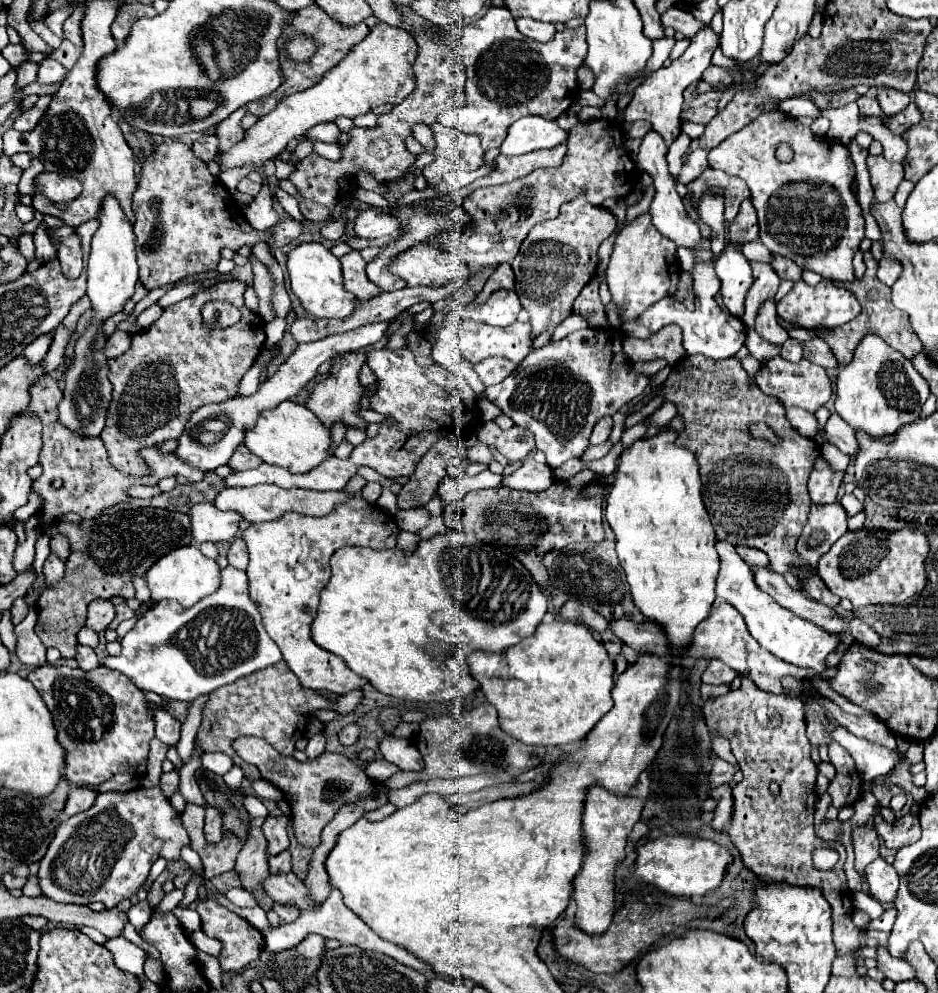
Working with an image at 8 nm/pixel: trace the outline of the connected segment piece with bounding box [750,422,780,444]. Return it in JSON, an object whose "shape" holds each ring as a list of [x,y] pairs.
{"shape":[[[760,422],[760,424],[752,424],[752,426],[750,426],[750,432],[752,432],[754,438],[764,438],[764,440],[770,440],[770,442],[774,442],[774,444],[780,440],[780,438],[778,438],[766,424],[762,424],[762,422]]]}

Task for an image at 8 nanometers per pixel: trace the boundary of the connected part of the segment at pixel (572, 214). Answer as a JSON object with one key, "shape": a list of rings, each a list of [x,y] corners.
{"shape":[[[580,192],[574,200],[566,202],[560,208],[560,216],[554,220],[544,220],[542,224],[534,226],[528,238],[522,242],[520,252],[516,254],[512,262],[512,270],[516,274],[516,294],[522,302],[522,308],[530,314],[530,326],[532,326],[532,340],[536,340],[544,332],[554,332],[570,314],[572,304],[582,292],[582,288],[596,276],[598,268],[598,246],[602,240],[606,240],[616,230],[616,218],[610,214],[604,206],[594,206],[586,200],[586,192]]]}

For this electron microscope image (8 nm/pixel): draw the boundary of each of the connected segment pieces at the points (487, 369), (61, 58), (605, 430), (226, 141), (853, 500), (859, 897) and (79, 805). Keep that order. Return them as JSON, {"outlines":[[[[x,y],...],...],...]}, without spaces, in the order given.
{"outlines":[[[[490,358],[490,360],[478,362],[474,370],[478,372],[484,386],[494,386],[494,384],[500,384],[506,376],[510,376],[516,370],[516,364],[502,358]]],[[[62,40],[62,42],[66,42],[66,44],[60,44],[60,48],[56,49],[50,55],[50,58],[59,61],[62,65],[64,64],[66,70],[70,70],[74,66],[74,62],[78,60],[78,56],[80,56],[80,48],[76,48],[68,40]]],[[[604,416],[598,420],[598,424],[594,426],[594,432],[592,432],[592,438],[590,438],[590,444],[602,444],[610,438],[610,432],[612,432],[612,416]]],[[[246,106],[238,108],[230,118],[226,118],[224,122],[218,124],[218,130],[216,130],[216,136],[220,140],[220,150],[218,152],[224,152],[228,150],[232,144],[236,144],[236,140],[242,140],[242,118],[246,116]]],[[[852,494],[842,496],[840,504],[842,504],[842,506],[844,506],[844,510],[848,512],[848,516],[854,516],[854,514],[858,514],[858,512],[862,510],[862,502],[860,502],[856,496],[852,496]]],[[[854,892],[852,898],[854,898],[854,908],[870,914],[870,918],[878,918],[884,912],[884,906],[866,892]]],[[[72,788],[62,816],[68,818],[68,816],[74,816],[74,814],[78,814],[82,810],[92,808],[96,796],[98,796],[98,790],[96,788]]]]}

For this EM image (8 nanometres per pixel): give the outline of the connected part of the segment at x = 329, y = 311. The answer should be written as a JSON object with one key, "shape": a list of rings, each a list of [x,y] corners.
{"shape":[[[304,242],[288,252],[288,274],[292,292],[302,302],[304,310],[316,318],[338,318],[344,320],[354,312],[354,296],[342,286],[340,260],[320,242]]]}

